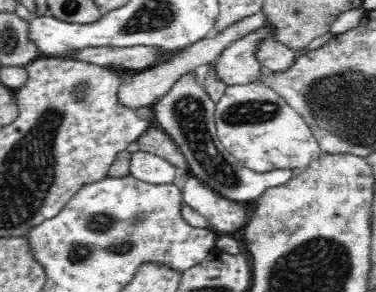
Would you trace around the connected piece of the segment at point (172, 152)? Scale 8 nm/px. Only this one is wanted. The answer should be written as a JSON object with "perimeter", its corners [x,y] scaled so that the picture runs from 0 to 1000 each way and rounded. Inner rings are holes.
{"perimeter":[[[402,438],[364,476],[375,517],[415,527],[471,568],[471,579],[505,589],[500,555],[452,462],[428,438]]]}

